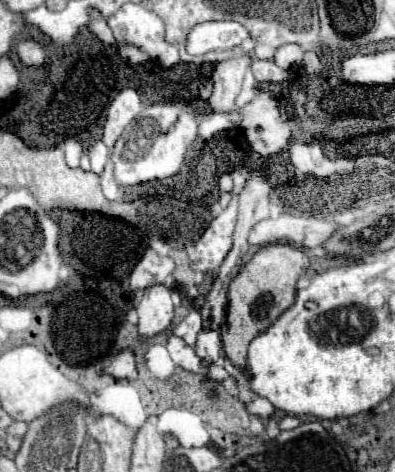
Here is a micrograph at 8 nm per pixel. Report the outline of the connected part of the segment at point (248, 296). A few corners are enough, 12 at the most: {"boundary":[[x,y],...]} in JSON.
{"boundary":[[289,244],[261,248],[227,292],[223,352],[247,372],[249,342],[295,302],[309,268]]}

